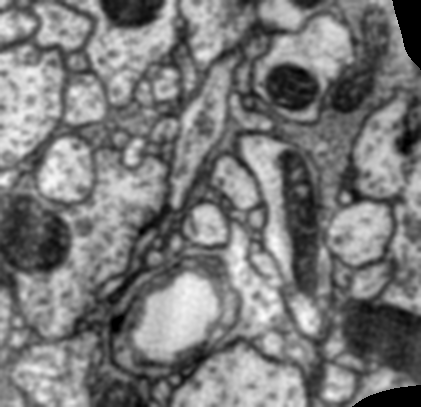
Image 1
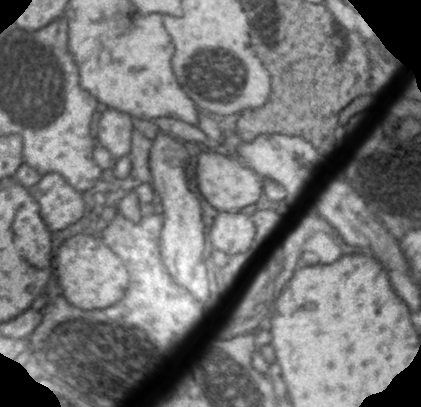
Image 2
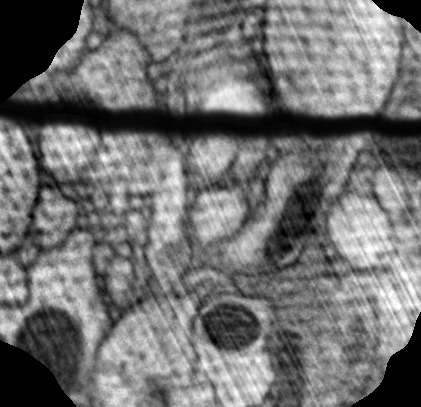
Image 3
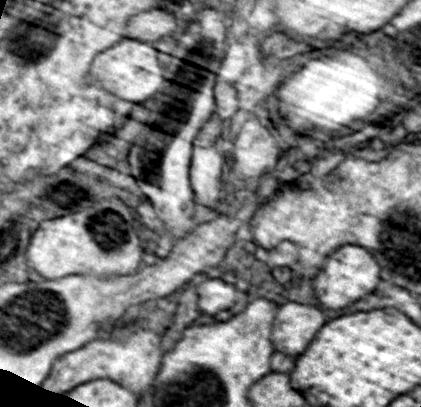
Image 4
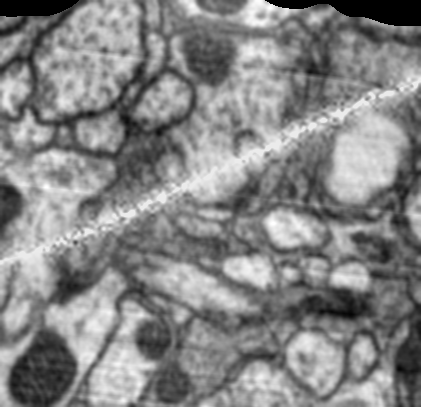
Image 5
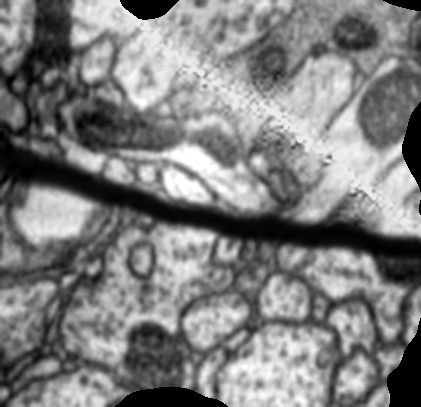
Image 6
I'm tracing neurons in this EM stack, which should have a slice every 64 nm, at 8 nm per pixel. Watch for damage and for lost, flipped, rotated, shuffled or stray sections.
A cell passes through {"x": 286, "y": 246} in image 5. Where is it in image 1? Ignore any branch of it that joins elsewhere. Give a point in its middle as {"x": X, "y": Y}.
{"x": 206, "y": 224}

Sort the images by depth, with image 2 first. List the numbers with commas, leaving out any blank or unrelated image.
2, 3, 1, 4, 6, 5

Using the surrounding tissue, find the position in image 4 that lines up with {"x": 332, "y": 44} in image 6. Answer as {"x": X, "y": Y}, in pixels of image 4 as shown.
{"x": 22, "y": 236}

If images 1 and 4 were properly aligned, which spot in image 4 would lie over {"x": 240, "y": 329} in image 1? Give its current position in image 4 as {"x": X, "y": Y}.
{"x": 278, "y": 51}

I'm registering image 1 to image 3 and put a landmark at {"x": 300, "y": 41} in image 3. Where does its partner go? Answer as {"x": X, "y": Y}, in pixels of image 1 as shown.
{"x": 210, "y": 404}

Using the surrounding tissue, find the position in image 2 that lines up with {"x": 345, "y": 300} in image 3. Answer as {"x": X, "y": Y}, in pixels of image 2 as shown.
{"x": 341, "y": 85}

